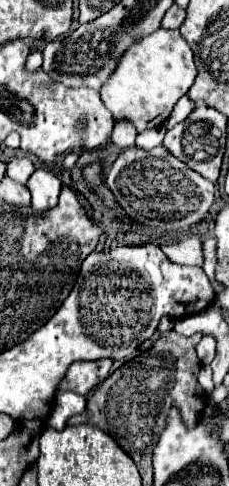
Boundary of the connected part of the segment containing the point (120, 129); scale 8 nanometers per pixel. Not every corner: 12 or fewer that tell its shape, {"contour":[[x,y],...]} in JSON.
{"contour":[[118,121],[112,141],[128,149],[136,129],[130,121]]}

